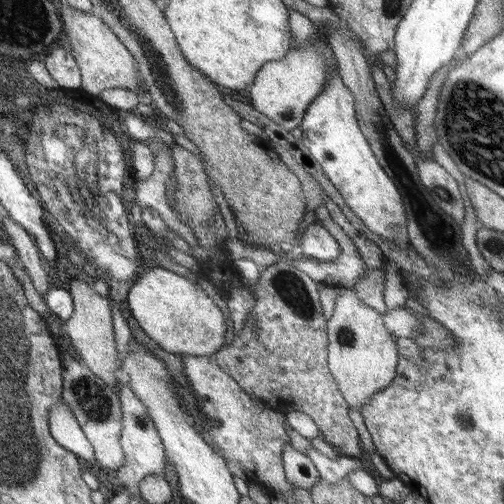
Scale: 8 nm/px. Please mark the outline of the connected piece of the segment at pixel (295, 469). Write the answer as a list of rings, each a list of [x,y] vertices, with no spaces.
[[[290,445],[285,446],[283,460],[289,484],[293,484],[297,488],[310,491],[320,478],[319,472],[310,458]]]

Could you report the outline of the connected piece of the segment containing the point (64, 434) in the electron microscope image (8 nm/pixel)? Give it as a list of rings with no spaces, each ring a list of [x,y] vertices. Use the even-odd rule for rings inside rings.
[[[63,401],[54,407],[51,412],[52,436],[64,448],[75,452],[80,458],[84,458],[97,468],[98,458],[95,446],[82,429],[80,421],[76,419],[70,405]]]

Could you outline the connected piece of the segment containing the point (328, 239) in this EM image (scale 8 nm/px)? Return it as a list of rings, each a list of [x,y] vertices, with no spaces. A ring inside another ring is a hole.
[[[320,222],[310,223],[300,234],[300,248],[303,256],[320,262],[330,262],[340,256],[338,242]]]

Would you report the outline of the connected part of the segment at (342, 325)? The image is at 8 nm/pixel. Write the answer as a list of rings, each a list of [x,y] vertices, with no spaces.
[[[352,289],[337,292],[332,318],[328,321],[329,369],[338,388],[345,393],[350,406],[361,413],[361,408],[376,392],[382,392],[396,378],[398,348],[390,336],[384,315],[366,304]]]

